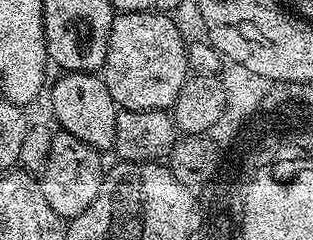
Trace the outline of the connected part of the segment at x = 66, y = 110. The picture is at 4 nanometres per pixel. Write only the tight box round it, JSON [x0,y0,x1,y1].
[49,71,117,153]

